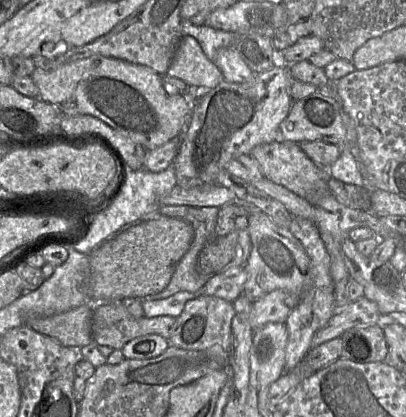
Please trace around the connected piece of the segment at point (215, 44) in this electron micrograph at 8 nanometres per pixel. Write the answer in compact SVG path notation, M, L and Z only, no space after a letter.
M181 20L180 29L182 36L193 36L200 44L209 60L216 64L216 55L219 49L233 46L234 34L219 29L214 29L205 24L194 25Z

